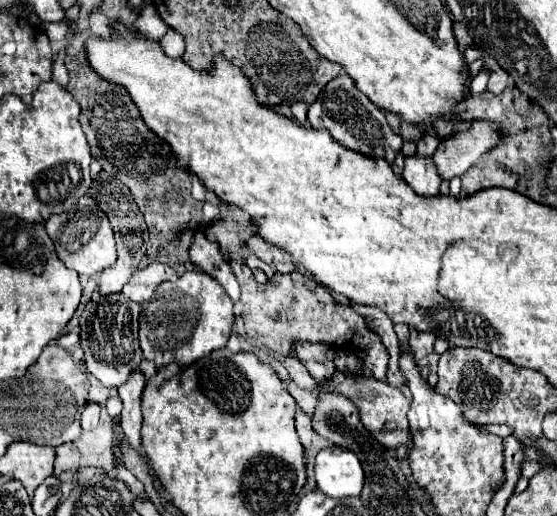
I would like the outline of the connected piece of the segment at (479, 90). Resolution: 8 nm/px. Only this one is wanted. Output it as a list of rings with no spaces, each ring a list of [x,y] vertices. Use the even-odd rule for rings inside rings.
[[[483,70],[483,72],[479,72],[479,74],[473,78],[473,82],[471,82],[471,88],[469,88],[471,96],[481,96],[481,94],[485,92],[485,84],[487,84],[487,72]]]

